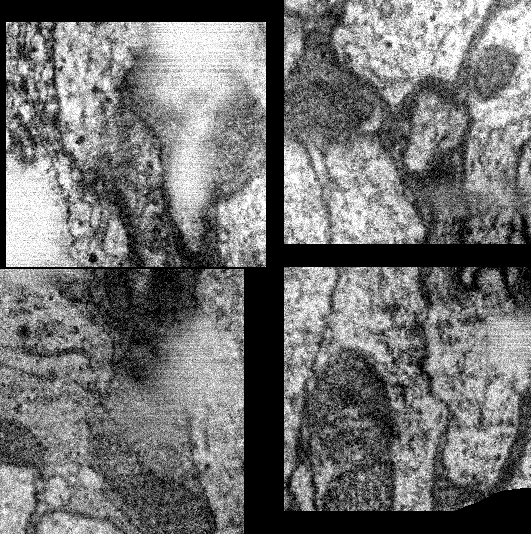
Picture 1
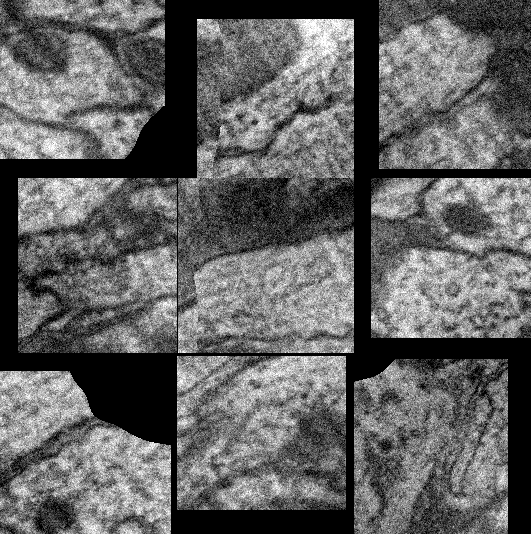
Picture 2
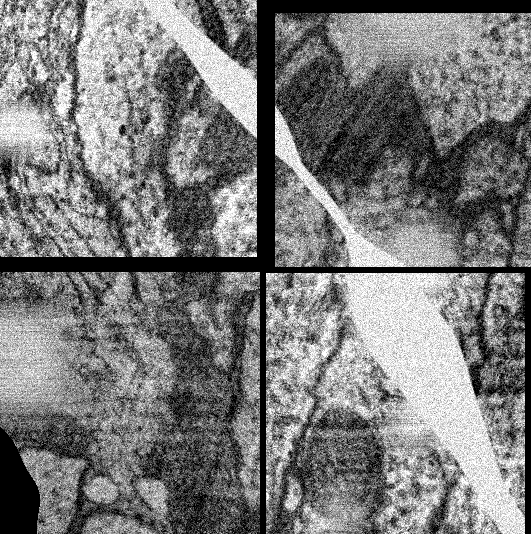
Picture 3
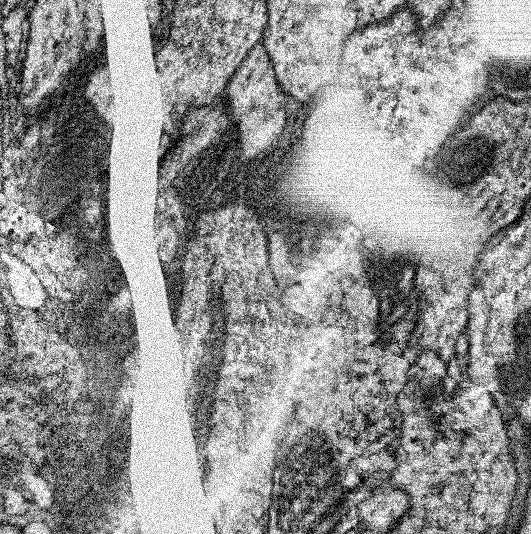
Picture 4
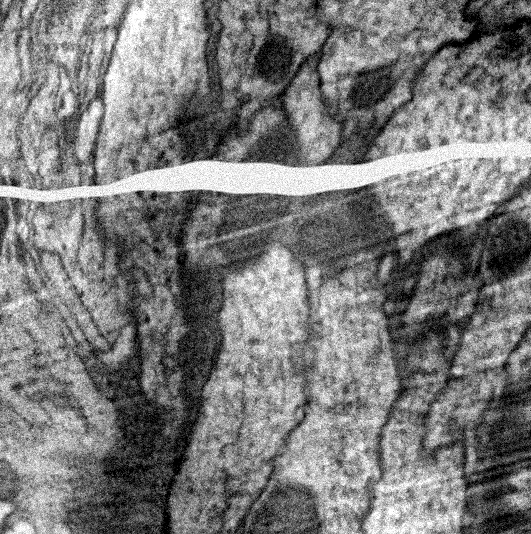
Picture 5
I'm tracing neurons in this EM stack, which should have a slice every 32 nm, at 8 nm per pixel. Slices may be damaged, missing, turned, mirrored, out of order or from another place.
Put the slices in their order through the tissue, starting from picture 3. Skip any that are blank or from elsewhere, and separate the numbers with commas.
3, 5, 2, 1, 4

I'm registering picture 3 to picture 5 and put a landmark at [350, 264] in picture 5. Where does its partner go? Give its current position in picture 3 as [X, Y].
[375, 177]

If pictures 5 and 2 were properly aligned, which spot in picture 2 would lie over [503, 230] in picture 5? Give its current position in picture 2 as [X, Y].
[53, 38]

